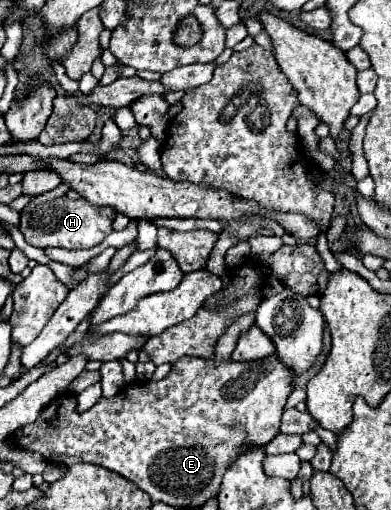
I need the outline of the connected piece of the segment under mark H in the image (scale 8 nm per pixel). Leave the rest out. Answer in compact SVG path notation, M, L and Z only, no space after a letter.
M58 197L48 201L28 213L20 215L20 231L26 241L34 247L62 247L62 249L90 249L98 245L112 231L112 221L116 217L114 209L100 209L96 205L88 205L88 201L72 201L66 197Z

